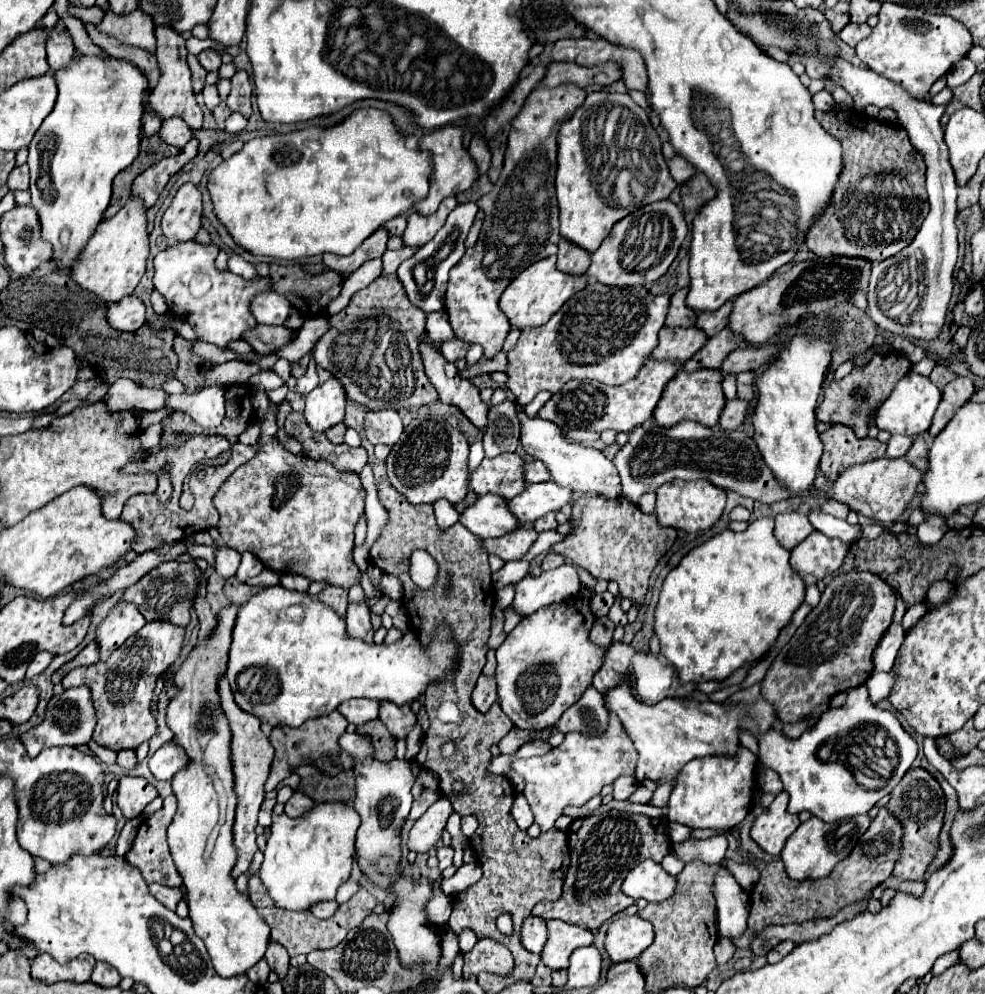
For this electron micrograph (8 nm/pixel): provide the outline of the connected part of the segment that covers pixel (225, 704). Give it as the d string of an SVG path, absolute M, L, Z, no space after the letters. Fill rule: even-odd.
M223 677L219 683L219 697L221 697L221 707L229 719L231 725L231 733L233 733L233 741L231 741L231 759L233 759L233 775L235 775L235 793L239 797L239 805L237 805L237 815L235 815L235 827L233 827L233 841L239 853L237 865L233 869L233 877L247 873L249 865L253 861L253 855L257 851L257 843L255 843L255 827L257 827L257 813L261 809L263 803L263 795L265 795L265 781L269 777L269 769L271 769L271 761L273 761L273 749L269 739L261 733L259 729L259 719L255 715L249 715L245 711L241 711L231 695L229 683Z

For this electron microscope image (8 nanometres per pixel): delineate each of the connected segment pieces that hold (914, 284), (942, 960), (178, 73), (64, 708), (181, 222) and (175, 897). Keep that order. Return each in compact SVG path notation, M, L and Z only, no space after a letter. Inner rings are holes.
M815 53L815 55L799 55L797 61L805 65L805 71L811 79L831 79L839 83L853 97L857 111L863 111L867 105L893 109L897 115L897 123L903 129L907 129L911 145L923 155L923 161L927 165L925 177L927 177L931 211L923 221L915 239L899 255L883 259L881 263L873 265L869 277L867 313L883 331L899 333L905 337L909 335L913 339L925 339L925 341L935 339L945 325L947 307L953 295L953 271L959 247L957 227L955 227L957 183L953 169L949 165L949 151L943 141L943 127L939 123L947 105L933 105L929 101L919 101L917 97L911 97L907 91L903 91L903 87L895 85L893 81L887 81L887 77L881 77L879 73L873 73L871 69L865 67L855 67L853 63L841 57L821 57L819 53ZM901 265L907 265L909 283L911 283L911 289L903 301L897 299L901 285L905 283Z
M955 949L955 951L951 951L951 953L945 953L945 955L941 955L937 961L935 961L935 965L933 965L933 975L939 975L939 973L943 973L945 969L949 969L953 963L957 963L959 961L959 949Z
M157 27L155 29L155 39L157 39L157 59L161 67L161 77L155 89L149 93L149 109L157 113L161 119L169 117L181 117L191 129L201 129L203 125L203 113L195 101L195 93L191 89L191 71L187 67L187 49L185 49L185 39L175 33L169 27Z
M83 685L83 687L67 689L61 695L55 695L47 705L47 713L45 713L43 723L33 727L31 731L27 731L21 737L21 743L25 745L27 755L33 759L47 747L65 747L65 745L79 747L79 745L85 745L91 739L93 729L95 729L95 709L91 703L91 693Z
M185 183L165 211L161 229L171 241L189 241L201 227L201 193L193 183Z
M151 883L149 891L171 911L175 911L177 903L183 899L183 891L179 887L165 887L165 885L159 885L159 883Z

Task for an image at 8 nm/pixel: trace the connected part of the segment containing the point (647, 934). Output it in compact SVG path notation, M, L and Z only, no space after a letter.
M621 917L609 925L605 937L605 951L609 963L623 963L637 959L653 941L653 927L641 917Z

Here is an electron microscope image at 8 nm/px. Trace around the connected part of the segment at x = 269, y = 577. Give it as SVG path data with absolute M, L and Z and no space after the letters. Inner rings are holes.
M265 568L256 577L247 579L247 585L259 587L278 585L280 583L281 575L280 572Z

